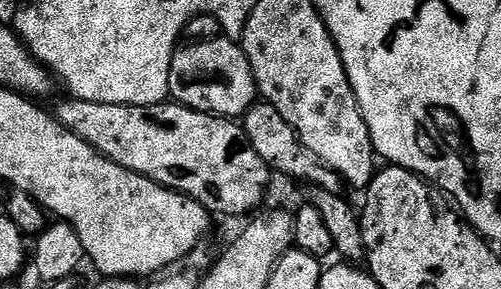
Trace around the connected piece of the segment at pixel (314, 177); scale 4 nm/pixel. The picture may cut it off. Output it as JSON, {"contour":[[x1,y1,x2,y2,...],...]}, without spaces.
{"contour":[[264,102,254,104,243,117,243,127,255,154,259,154,259,158,263,158,263,162,269,165,274,173,282,172,293,180,306,180,306,185,322,188,336,196,342,195,341,176,331,171,320,158,303,146,297,131,286,122,283,114,279,114,279,110,275,110,275,106]]}

